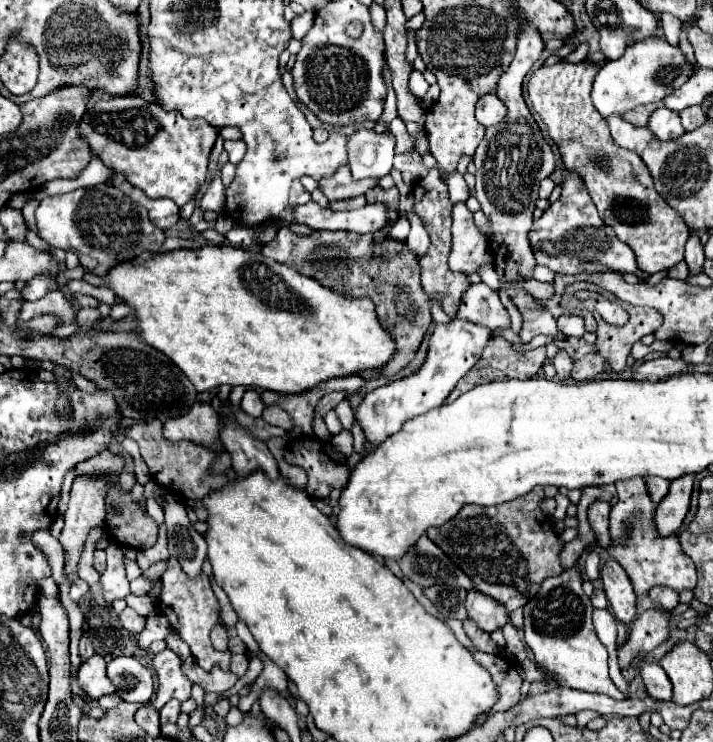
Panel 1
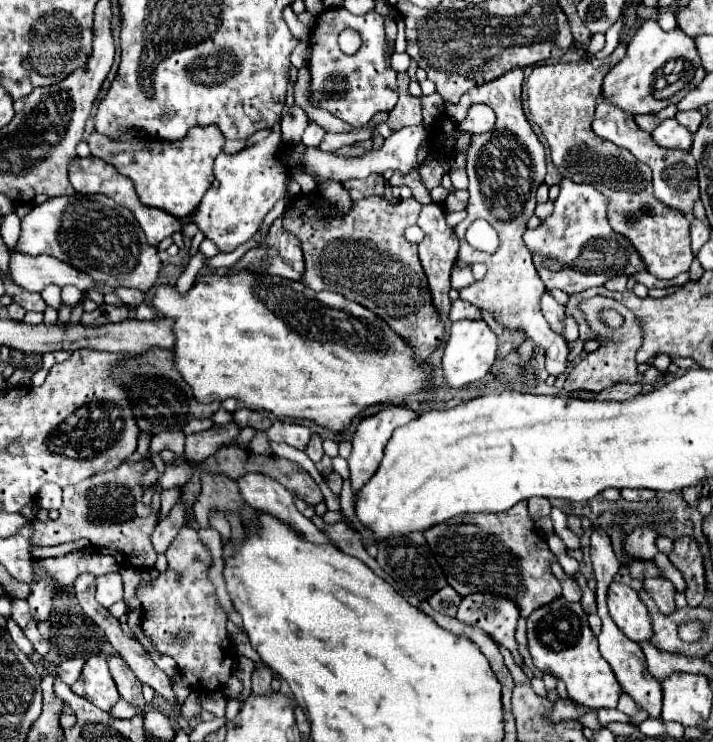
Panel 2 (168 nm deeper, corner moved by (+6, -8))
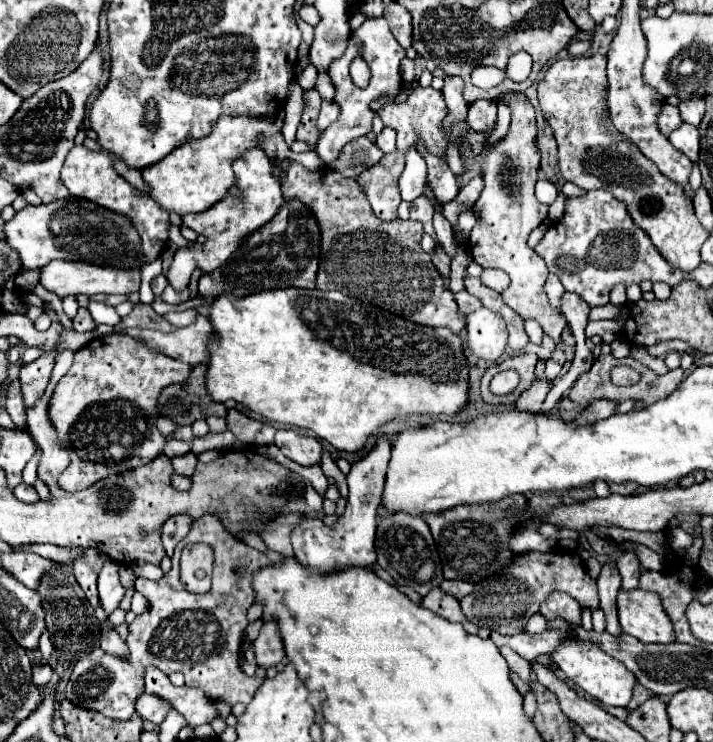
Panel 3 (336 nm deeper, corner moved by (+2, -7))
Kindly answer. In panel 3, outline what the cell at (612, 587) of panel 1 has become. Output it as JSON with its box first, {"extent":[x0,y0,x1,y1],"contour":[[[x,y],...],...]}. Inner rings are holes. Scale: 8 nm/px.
{"extent":[618,590,674,644],"contour":[[[632,590],[618,592],[618,620],[622,632],[638,638],[644,644],[672,644],[674,626],[662,608],[656,592]]]}

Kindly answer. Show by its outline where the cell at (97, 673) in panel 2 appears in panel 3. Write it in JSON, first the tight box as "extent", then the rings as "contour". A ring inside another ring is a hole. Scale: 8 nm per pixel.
{"extent":[66,516,272,720],"contour":[[[204,516],[200,520],[194,522],[190,534],[176,546],[176,552],[172,556],[172,570],[168,574],[164,574],[160,580],[146,580],[146,578],[136,578],[136,590],[144,594],[144,598],[148,600],[150,608],[136,616],[136,620],[128,626],[128,638],[126,644],[130,648],[130,656],[122,658],[122,656],[106,656],[106,652],[102,652],[102,648],[94,648],[90,654],[86,654],[84,658],[80,658],[72,670],[72,676],[68,680],[66,686],[66,698],[86,710],[94,710],[94,712],[102,712],[104,716],[112,718],[112,720],[130,720],[130,716],[136,712],[134,710],[134,700],[138,696],[144,694],[144,672],[148,666],[156,666],[158,670],[162,670],[164,674],[174,674],[174,672],[182,672],[186,678],[186,686],[194,686],[200,688],[206,698],[210,700],[222,700],[226,702],[230,708],[238,702],[248,704],[254,696],[254,692],[260,688],[260,684],[264,682],[264,678],[258,676],[246,676],[240,668],[240,644],[242,644],[242,636],[244,630],[248,626],[248,608],[254,604],[254,588],[252,588],[252,574],[258,568],[266,568],[272,562],[268,560],[266,554],[250,548],[244,542],[238,542],[236,538],[232,538],[230,534],[226,534],[226,530],[222,528],[220,520],[214,516]],[[196,542],[206,542],[212,544],[214,554],[216,554],[216,562],[214,562],[214,584],[212,590],[208,594],[192,594],[188,592],[182,584],[180,584],[180,570],[178,570],[178,562],[180,562],[180,552],[184,546],[188,544],[196,544]],[[238,568],[246,568],[244,576],[238,576],[236,570]]]}

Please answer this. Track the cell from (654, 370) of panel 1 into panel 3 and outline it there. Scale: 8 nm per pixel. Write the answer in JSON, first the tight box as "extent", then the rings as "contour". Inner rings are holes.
{"extent":[576,400,616,424],"contour":[[[596,400],[586,410],[582,410],[576,418],[576,424],[596,424],[598,420],[604,420],[606,416],[612,416],[616,412],[616,402],[610,400]]]}

